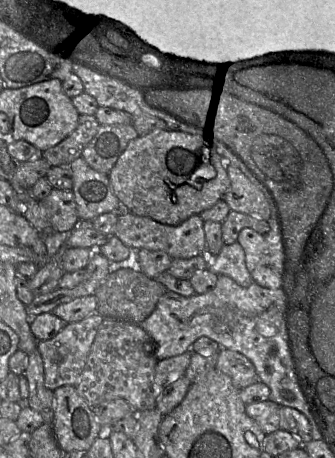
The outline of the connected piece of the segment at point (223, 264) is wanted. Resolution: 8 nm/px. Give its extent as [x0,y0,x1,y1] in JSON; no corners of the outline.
[207,241,253,287]

